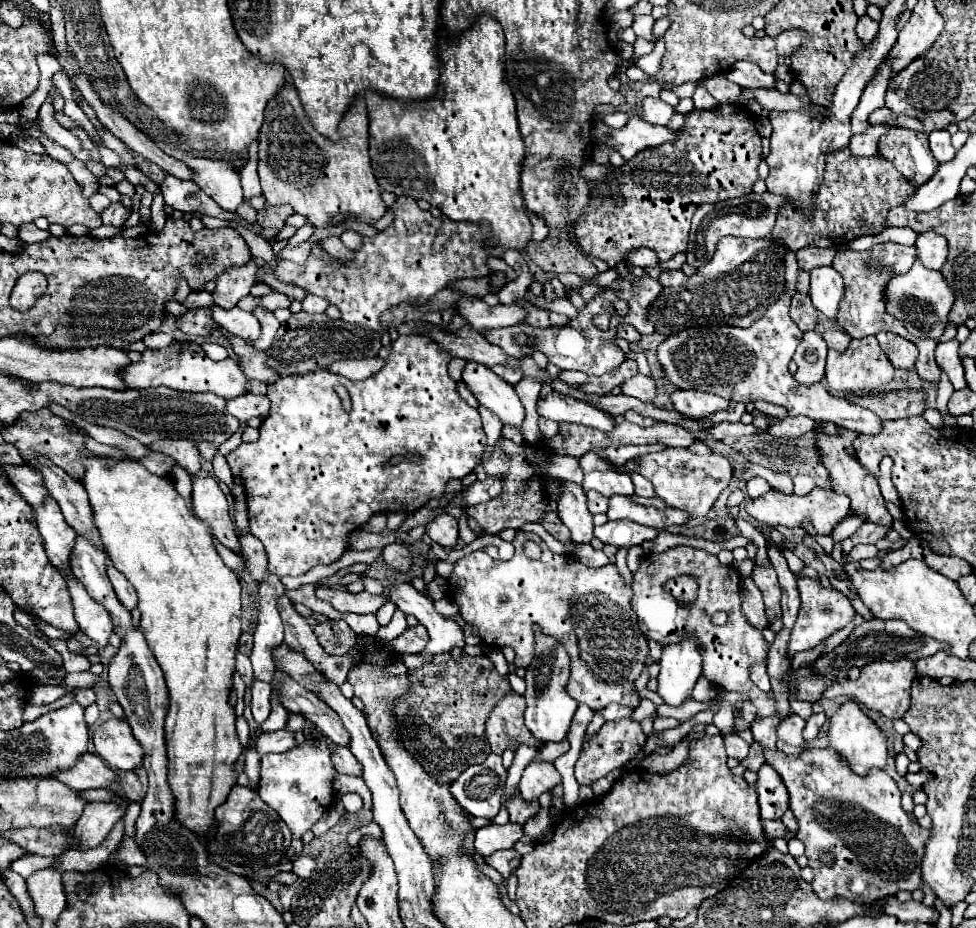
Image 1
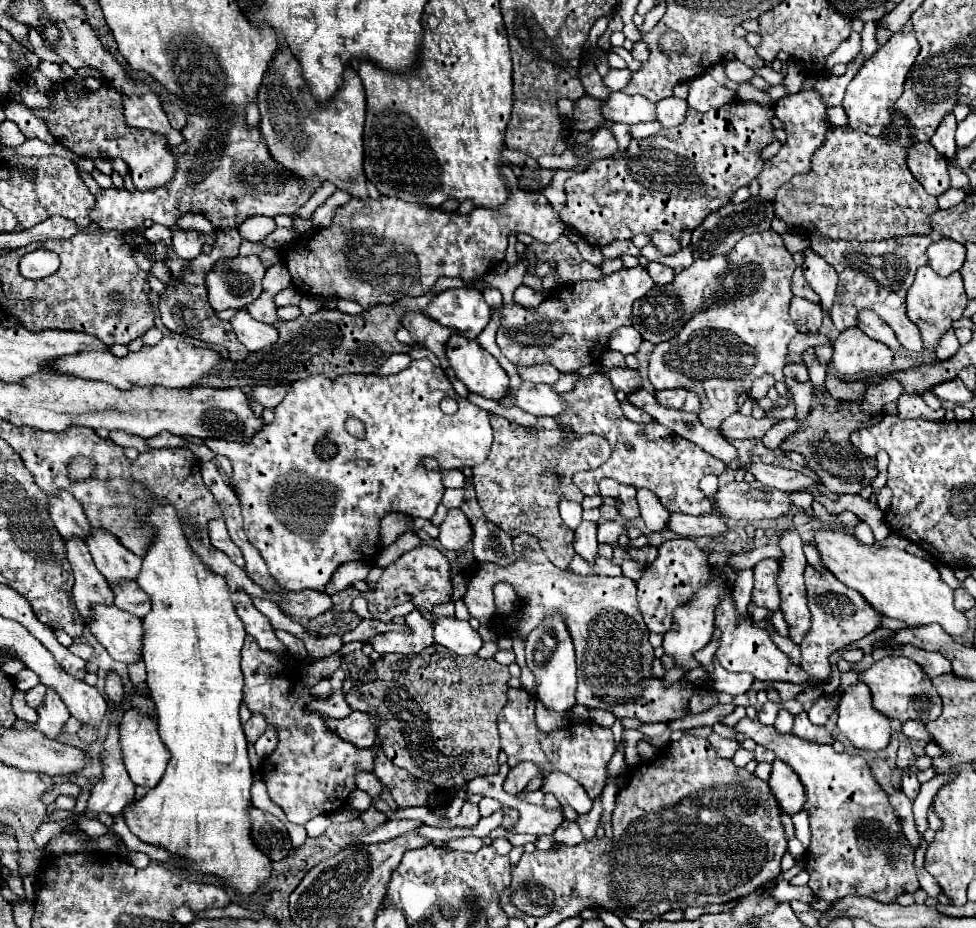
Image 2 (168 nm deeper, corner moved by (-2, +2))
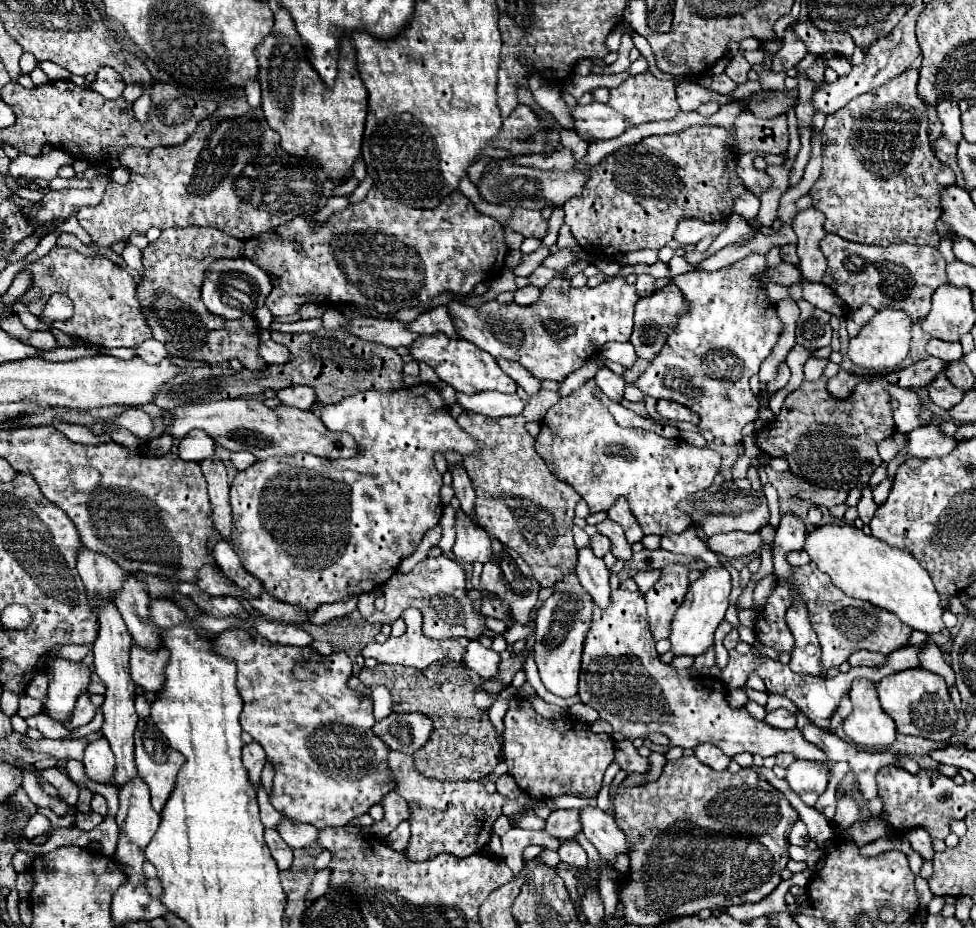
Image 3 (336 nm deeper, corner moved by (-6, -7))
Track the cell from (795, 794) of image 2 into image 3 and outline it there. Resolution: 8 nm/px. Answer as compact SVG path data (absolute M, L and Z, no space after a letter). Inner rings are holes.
M795 759L787 767L785 781L801 797L803 803L813 807L817 797L827 789L829 773L825 773L825 769L821 769L821 765L809 765L809 761L797 761Z

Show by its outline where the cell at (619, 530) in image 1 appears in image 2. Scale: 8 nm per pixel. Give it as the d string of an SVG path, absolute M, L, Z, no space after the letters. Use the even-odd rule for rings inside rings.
M603 522L599 524L599 530L597 530L597 540L599 544L617 544L617 538L623 534L625 526L619 524L619 522Z

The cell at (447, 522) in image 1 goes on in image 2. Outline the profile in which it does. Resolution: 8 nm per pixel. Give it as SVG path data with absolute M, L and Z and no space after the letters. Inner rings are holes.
M451 508L445 516L445 522L439 526L439 542L447 550L461 550L473 540L473 528L467 516L459 508Z

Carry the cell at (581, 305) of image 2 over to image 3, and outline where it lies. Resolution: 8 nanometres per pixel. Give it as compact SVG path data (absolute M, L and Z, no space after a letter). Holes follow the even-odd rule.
M609 277L599 287L581 287L573 289L567 279L553 279L545 289L541 289L541 299L529 307L517 303L501 305L499 301L487 301L479 307L467 307L461 303L451 303L449 311L453 313L457 331L463 339L475 343L483 351L491 353L495 359L511 359L521 363L529 373L539 379L563 381L569 373L583 367L601 347L609 341L629 341L633 331L633 307L639 301L635 283L627 283L623 277Z

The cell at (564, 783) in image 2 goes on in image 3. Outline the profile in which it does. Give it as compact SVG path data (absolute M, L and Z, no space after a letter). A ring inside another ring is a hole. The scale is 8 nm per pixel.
M583 807L579 809L581 825L585 837L599 849L601 857L607 859L613 865L613 859L617 853L627 853L627 839L617 829L617 823L613 817L609 817L599 807Z

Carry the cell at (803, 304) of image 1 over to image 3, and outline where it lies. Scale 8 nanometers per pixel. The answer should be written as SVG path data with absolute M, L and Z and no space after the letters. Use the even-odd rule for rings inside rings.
M805 299L797 301L797 305L801 309L801 315L797 319L797 343L809 351L819 349L819 347L829 347L829 341L831 341L829 317L831 317L831 313L813 307Z

